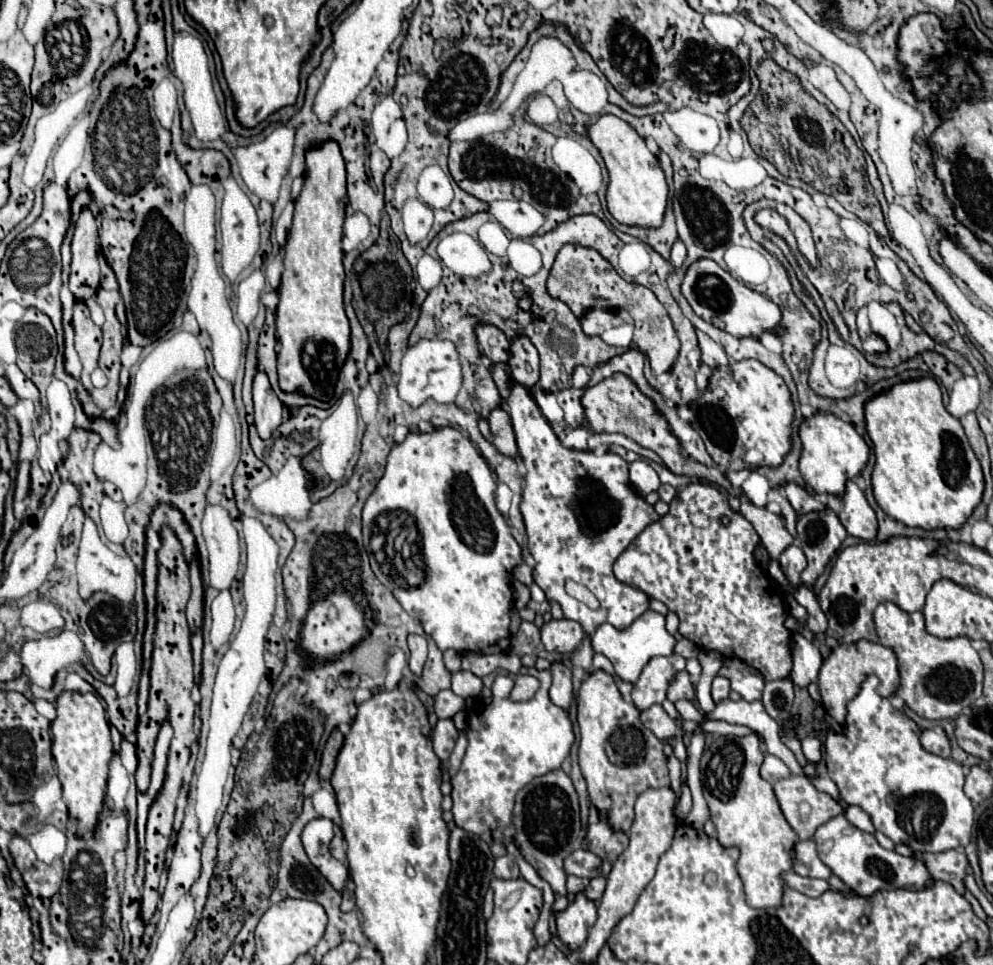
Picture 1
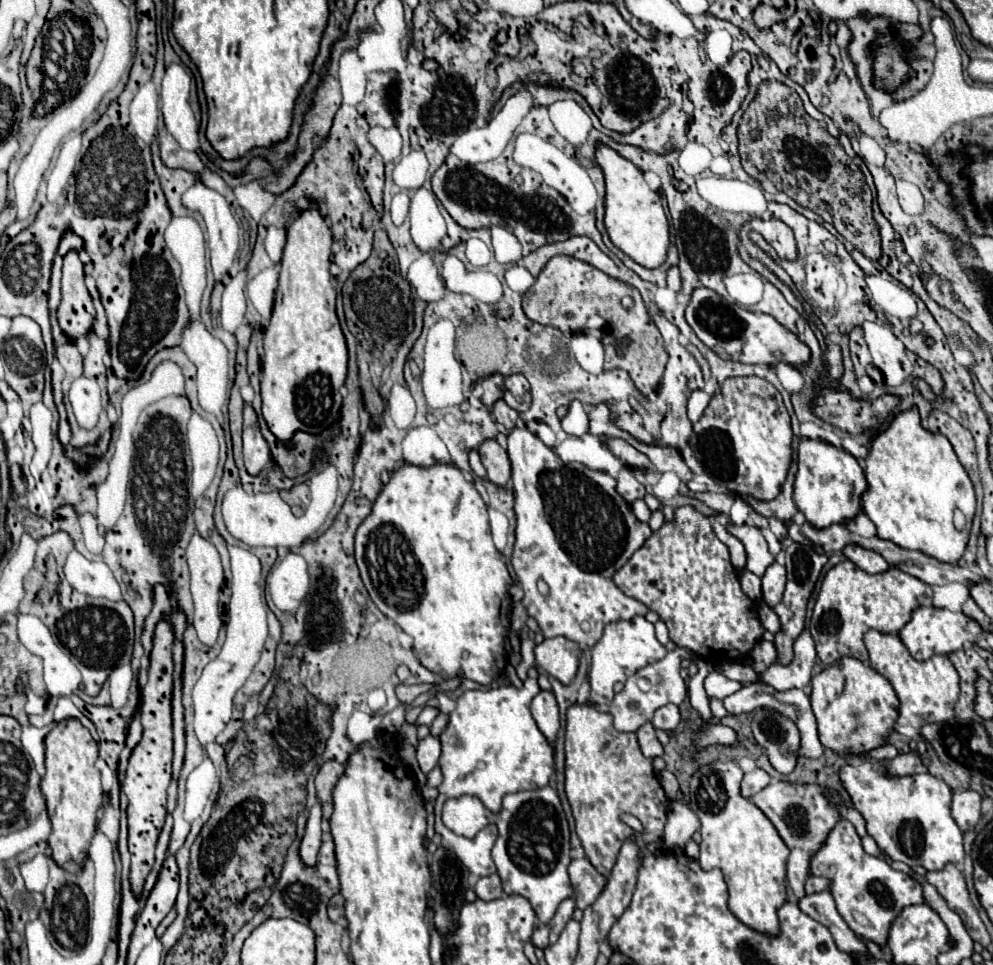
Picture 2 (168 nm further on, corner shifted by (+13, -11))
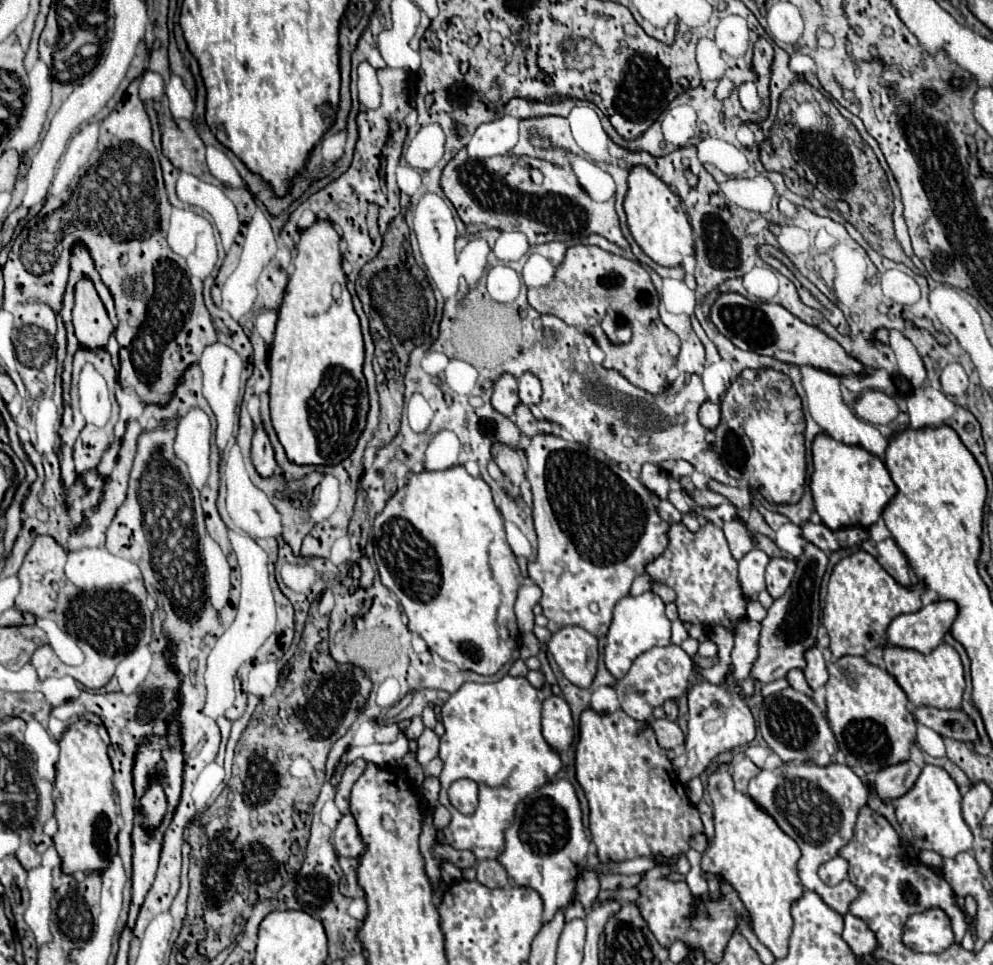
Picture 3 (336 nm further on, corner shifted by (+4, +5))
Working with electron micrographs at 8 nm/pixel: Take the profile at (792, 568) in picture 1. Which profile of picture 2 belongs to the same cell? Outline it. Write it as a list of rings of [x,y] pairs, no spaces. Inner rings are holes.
[[[778,562],[770,564],[762,576],[762,598],[770,608],[774,608],[782,600],[784,584],[786,584],[786,568],[780,566]]]

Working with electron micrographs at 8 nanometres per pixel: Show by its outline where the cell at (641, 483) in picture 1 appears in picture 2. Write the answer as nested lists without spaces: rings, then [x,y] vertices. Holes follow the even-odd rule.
[[[622,468],[622,470],[620,470],[616,490],[618,490],[618,492],[626,498],[626,502],[630,502],[630,504],[632,504],[634,500],[638,500],[638,498],[644,498],[644,494],[646,494],[644,486],[636,480],[636,476],[632,474],[630,468]]]

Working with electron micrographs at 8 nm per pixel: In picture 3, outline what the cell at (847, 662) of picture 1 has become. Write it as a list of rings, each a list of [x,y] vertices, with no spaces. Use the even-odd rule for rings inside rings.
[[[843,656],[829,664],[827,672],[827,720],[839,748],[847,754],[847,764],[859,766],[869,774],[885,764],[905,762],[915,738],[915,718],[907,708],[907,694],[897,680],[865,656]]]

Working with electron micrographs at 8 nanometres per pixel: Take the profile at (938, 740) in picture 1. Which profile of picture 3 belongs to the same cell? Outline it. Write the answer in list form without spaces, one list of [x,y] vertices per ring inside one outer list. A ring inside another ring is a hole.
[[[911,760],[893,764],[893,766],[885,766],[877,772],[875,790],[885,802],[889,802],[897,796],[903,796],[915,784],[919,772],[921,768]]]

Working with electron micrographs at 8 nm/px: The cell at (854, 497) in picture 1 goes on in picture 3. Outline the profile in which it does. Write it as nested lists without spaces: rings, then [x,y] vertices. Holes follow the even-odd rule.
[[[887,538],[883,542],[873,542],[873,540],[865,540],[861,544],[861,548],[865,552],[869,552],[871,556],[877,558],[877,562],[903,586],[909,586],[909,568],[907,566],[907,558],[903,556],[903,552],[899,550],[899,546],[895,544],[893,538]]]

